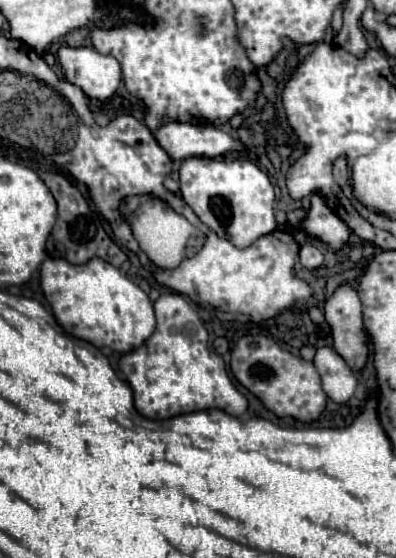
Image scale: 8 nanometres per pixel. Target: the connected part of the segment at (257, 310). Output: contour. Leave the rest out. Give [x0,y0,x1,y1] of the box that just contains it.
[154,229,314,321]

